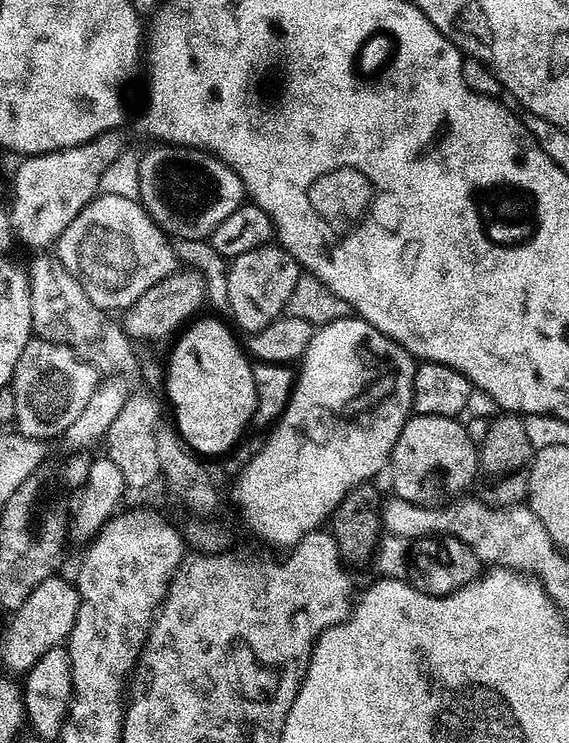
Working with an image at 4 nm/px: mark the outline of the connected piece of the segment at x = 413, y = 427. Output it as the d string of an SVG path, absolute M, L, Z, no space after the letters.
M409 415L398 442L394 442L392 457L388 460L386 476L392 479L395 499L428 504L441 499L440 488L456 498L468 487L473 487L478 476L478 444L460 425L459 419L450 416Z

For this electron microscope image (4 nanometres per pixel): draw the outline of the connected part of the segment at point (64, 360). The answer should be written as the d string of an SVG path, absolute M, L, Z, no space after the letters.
M39 338L29 340L26 350L18 354L18 366L14 366L10 385L16 411L15 431L21 436L52 442L55 436L67 433L75 425L78 414L86 410L86 402L90 402L101 380L98 369L78 356L73 348Z

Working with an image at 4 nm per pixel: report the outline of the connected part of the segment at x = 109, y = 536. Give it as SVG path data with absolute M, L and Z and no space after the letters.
M128 512L109 520L83 552L80 569L74 575L74 583L80 589L80 605L66 641L68 664L76 664L76 686L72 692L80 692L84 712L92 712L92 704L104 704L104 712L112 712L112 700L117 698L116 684L126 684L126 677L136 667L142 641L148 635L173 576L186 559L186 551L179 530L162 517L152 512Z

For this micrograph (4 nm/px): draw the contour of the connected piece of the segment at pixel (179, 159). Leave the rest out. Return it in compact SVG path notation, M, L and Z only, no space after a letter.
M152 146L148 153L140 160L140 169L136 176L140 179L140 193L138 199L144 208L152 216L152 221L163 230L169 237L177 236L180 240L204 240L207 241L212 235L212 231L218 226L218 222L223 222L225 218L230 218L234 210L238 210L241 204L245 203L246 193L244 183L216 156L211 156L209 152L203 152L201 148L182 148L179 146Z

